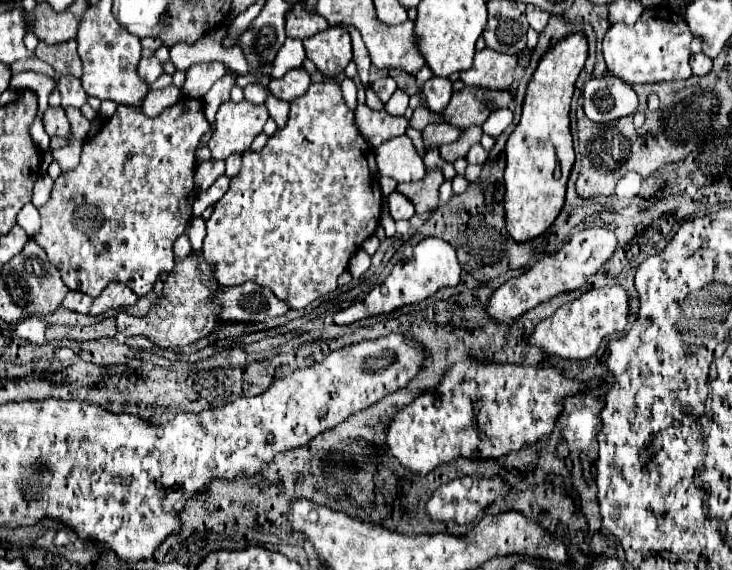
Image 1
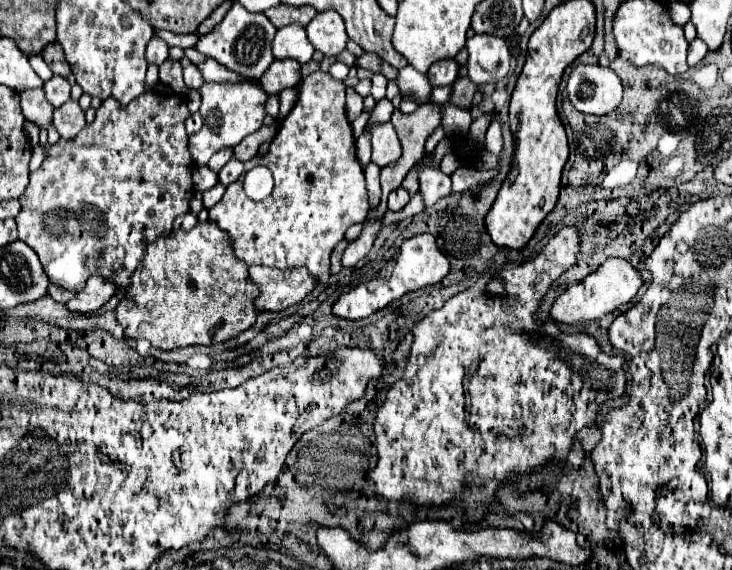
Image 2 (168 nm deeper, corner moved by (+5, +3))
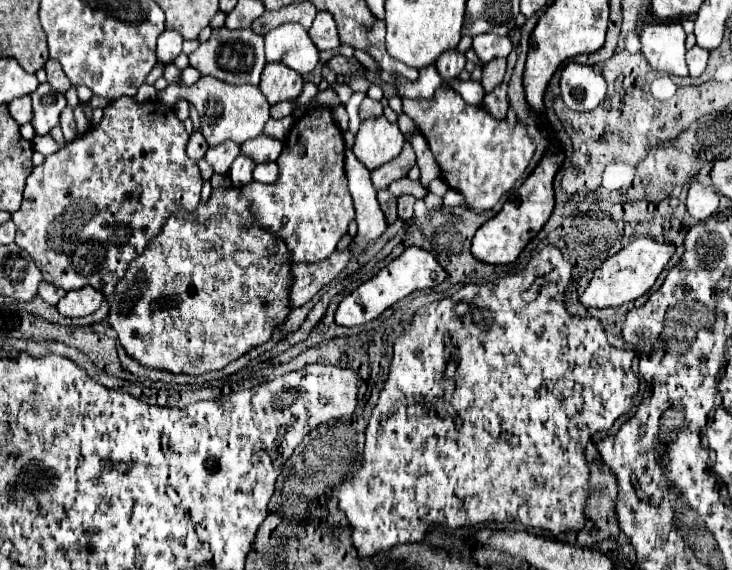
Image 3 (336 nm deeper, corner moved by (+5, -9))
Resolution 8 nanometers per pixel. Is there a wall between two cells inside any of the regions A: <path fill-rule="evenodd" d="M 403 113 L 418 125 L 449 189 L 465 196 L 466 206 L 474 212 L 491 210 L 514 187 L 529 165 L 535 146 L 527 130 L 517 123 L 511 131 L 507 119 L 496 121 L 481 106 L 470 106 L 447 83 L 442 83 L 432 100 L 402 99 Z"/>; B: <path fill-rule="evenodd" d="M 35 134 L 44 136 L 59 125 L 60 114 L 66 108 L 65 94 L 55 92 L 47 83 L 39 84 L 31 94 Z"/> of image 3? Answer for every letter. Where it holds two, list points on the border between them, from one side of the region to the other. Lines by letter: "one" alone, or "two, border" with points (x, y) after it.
A: one
B: one

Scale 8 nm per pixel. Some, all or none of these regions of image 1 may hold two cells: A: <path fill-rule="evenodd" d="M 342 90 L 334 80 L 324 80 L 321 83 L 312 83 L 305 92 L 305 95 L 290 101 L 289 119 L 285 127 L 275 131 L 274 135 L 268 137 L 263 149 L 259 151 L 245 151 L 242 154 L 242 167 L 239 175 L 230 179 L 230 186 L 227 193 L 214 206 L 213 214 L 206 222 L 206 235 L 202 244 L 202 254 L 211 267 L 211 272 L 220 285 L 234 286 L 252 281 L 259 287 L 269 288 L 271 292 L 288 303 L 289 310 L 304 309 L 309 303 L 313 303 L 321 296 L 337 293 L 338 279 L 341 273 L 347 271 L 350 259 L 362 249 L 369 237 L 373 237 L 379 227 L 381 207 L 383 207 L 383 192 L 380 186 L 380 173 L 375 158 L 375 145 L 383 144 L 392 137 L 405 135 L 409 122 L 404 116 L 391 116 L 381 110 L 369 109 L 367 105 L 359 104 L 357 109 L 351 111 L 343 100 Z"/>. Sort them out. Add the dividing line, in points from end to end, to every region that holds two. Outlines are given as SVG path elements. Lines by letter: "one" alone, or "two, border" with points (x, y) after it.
A: two, border (354, 112), (353, 118), (356, 128), (368, 142), (374, 145)

